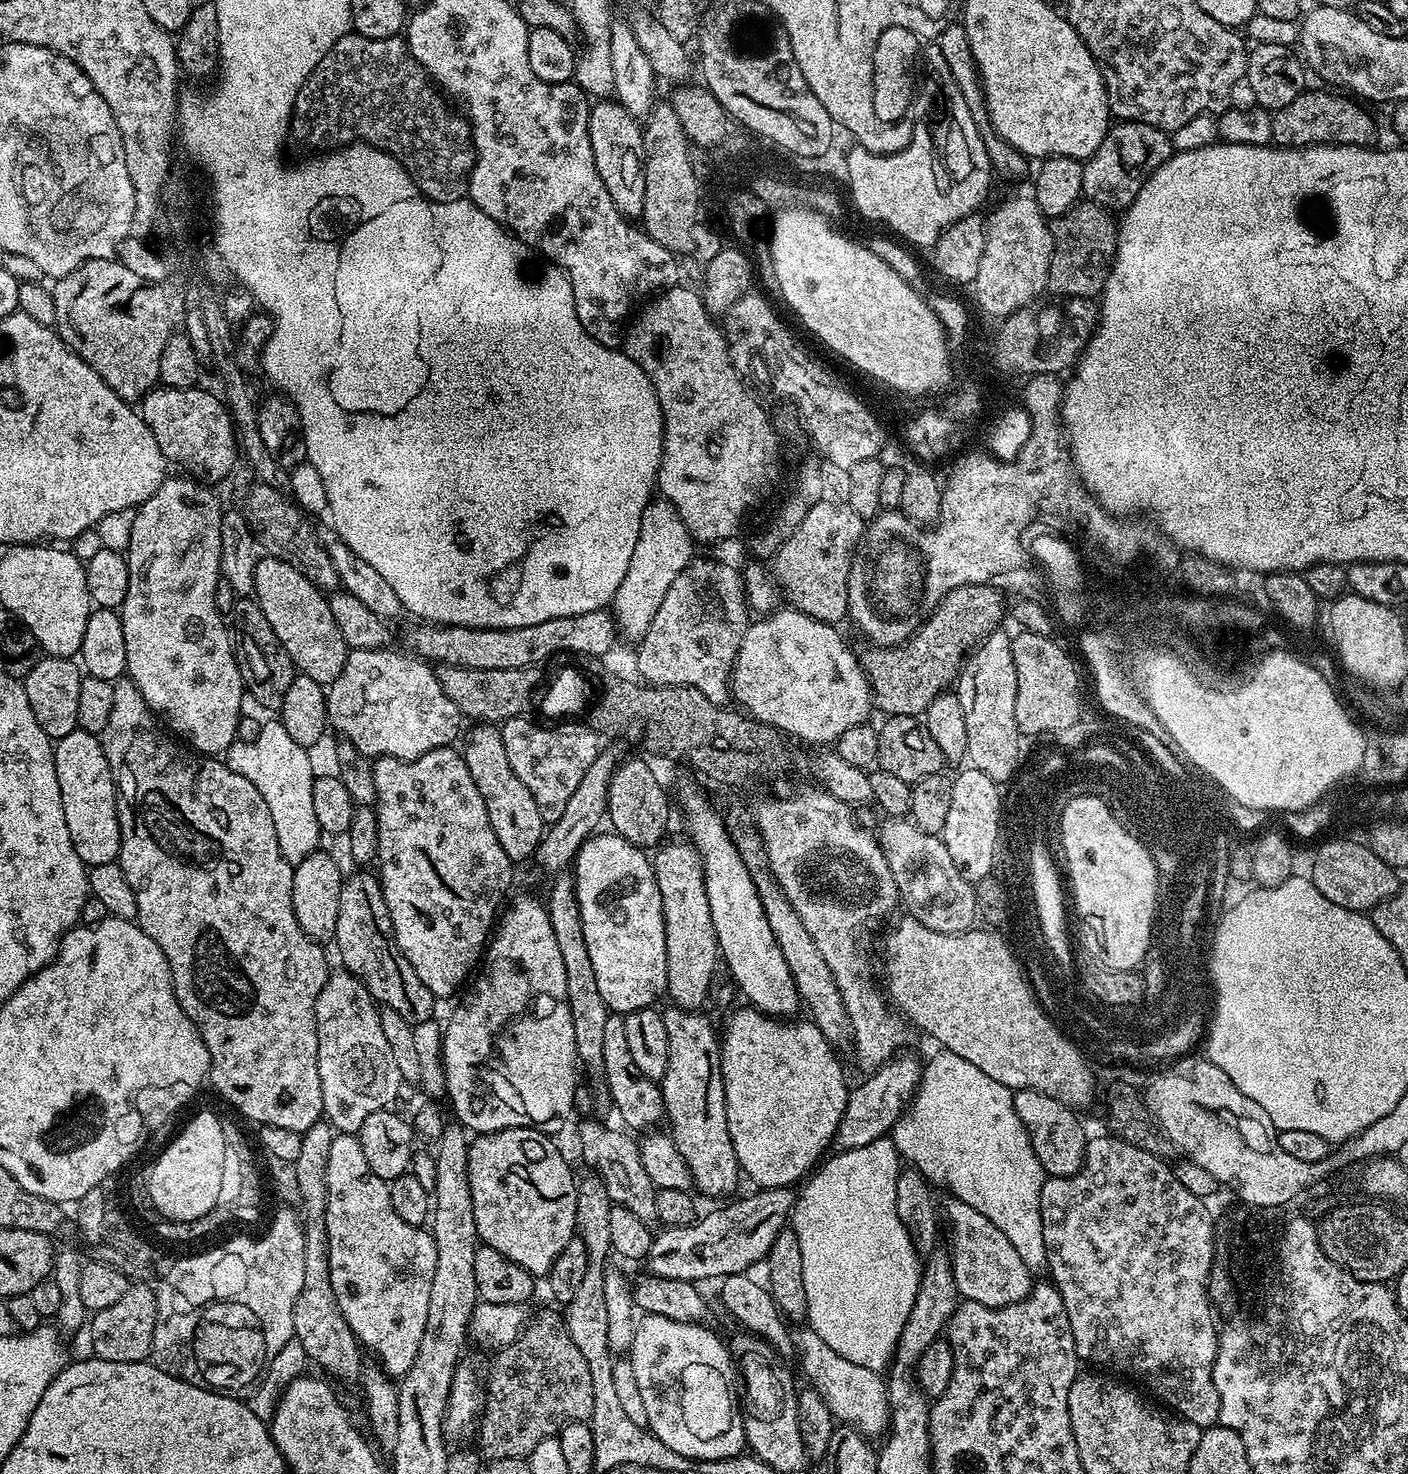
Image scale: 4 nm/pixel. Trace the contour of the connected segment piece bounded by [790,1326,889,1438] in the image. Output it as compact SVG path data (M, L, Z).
M793 1327L790 1334L796 1359L798 1358L808 1378L809 1387L815 1389L826 1402L833 1419L852 1425L869 1438L881 1437L887 1431L889 1420L887 1385L883 1377L868 1367L849 1362L841 1355L834 1354L834 1350L810 1327Z

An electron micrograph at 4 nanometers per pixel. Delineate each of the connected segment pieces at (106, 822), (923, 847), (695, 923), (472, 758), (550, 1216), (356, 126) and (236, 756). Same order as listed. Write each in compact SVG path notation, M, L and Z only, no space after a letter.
M79 730L66 734L55 741L54 766L62 794L62 814L66 814L70 842L74 842L78 858L88 868L113 863L120 854L120 819L116 809L116 783L110 762L106 762L101 737L95 732Z
M887 817L884 820L880 832L878 831L880 848L884 851L887 865L894 876L895 885L898 886L900 899L909 910L907 913L935 933L966 932L968 923L976 914L971 892L973 883L954 864L954 858L946 848L943 837L922 831L913 821L903 817Z
M687 839L671 840L661 843L651 857L658 894L662 894L666 930L666 996L677 1008L700 1010L708 999L710 976L720 960L720 947L714 934L714 922L710 922L710 902L706 899L706 878L700 855Z
M480 722L473 728L476 729L469 734L468 741L462 747L462 755L470 770L470 778L474 778L478 794L482 794L482 802L486 802L486 814L490 814L490 826L494 826L498 846L506 850L513 862L531 861L546 831L538 802L534 802L534 794L526 790L526 782L514 774L510 761L506 759L506 746L502 746L499 727Z
M507 1128L477 1135L468 1146L470 1198L474 1202L474 1226L481 1245L498 1250L510 1262L522 1266L534 1278L547 1277L566 1242L577 1235L576 1185L572 1168L564 1161L553 1137L539 1128Z
M349 34L338 38L326 58L306 78L292 111L290 132L295 139L297 136L302 143L316 148L312 150L335 150L357 142L372 144L402 162L423 196L438 202L454 202L465 199L468 179L476 164L476 147L472 145L467 119L463 115L455 116L447 103L428 71L410 54L403 35L366 38Z
M273 718L261 726L261 733L254 742L242 742L236 739L228 748L226 763L234 774L242 774L242 778L250 778L254 786L258 786L258 794L266 798L266 807L270 809L270 818L274 818L274 830L278 833L278 846L282 846L282 854L293 866L301 864L311 852L321 847L322 833L318 826L318 818L314 818L314 798L312 797L312 760L309 749L298 746L290 734L286 734L286 726L280 724L279 719Z

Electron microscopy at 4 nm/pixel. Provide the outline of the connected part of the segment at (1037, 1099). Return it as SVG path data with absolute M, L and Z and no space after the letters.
M1017 1089L1013 1093L1015 1112L1027 1128L1031 1145L1034 1146L1035 1157L1043 1167L1045 1175L1054 1177L1073 1176L1084 1165L1085 1146L1088 1134L1085 1134L1073 1109L1050 1098L1040 1091Z

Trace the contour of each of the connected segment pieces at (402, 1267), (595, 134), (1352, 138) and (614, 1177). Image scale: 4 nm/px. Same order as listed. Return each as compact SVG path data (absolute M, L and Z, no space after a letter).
M336 1134L330 1147L330 1158L327 1159L326 1167L326 1233L329 1234L329 1270L330 1283L334 1288L334 1295L338 1306L345 1316L349 1329L359 1340L360 1344L369 1352L377 1356L380 1368L384 1369L392 1378L403 1378L408 1373L410 1366L414 1366L414 1357L418 1355L418 1346L422 1346L422 1334L426 1334L426 1314L430 1311L430 1286L434 1283L434 1266L438 1266L438 1250L432 1240L431 1231L423 1227L415 1228L410 1222L402 1222L402 1218L394 1211L390 1202L389 1181L378 1178L374 1170L370 1170L366 1163L366 1154L362 1154L359 1135Z
M609 98L601 104L591 105L588 114L588 133L590 150L594 150L594 166L598 166L598 174L606 186L606 194L610 194L610 202L614 202L616 209L626 217L643 217L646 202L646 170L644 169L644 133L641 123L615 99Z
M1336 90L1324 91L1328 92L1302 91L1298 94L1298 98L1294 98L1294 102L1290 102L1290 106L1282 106L1282 110L1271 113L1272 144L1281 148L1309 148L1311 144L1341 144L1342 146L1358 146L1359 148L1373 147L1377 143L1376 120L1364 109L1367 107L1351 95L1341 94Z
M584 1124L580 1128L580 1152L585 1162L592 1164L591 1171L606 1186L606 1194L613 1205L630 1210L630 1214L652 1226L657 1223L654 1199L657 1187L650 1182L650 1174L646 1174L642 1166L639 1143L635 1139L632 1141L627 1131L624 1132L615 1132L604 1124Z

